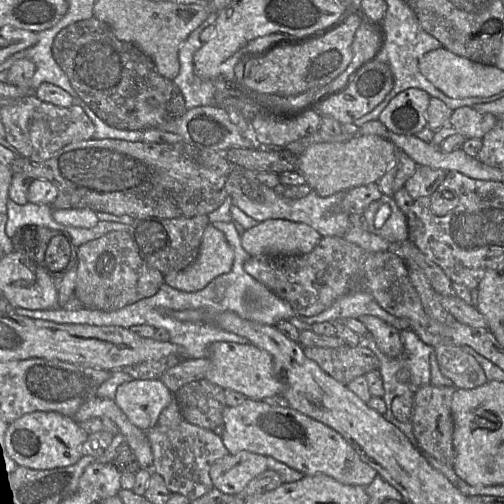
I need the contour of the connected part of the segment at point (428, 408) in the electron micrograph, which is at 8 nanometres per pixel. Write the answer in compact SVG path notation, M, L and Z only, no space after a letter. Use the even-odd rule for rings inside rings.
M431 384L420 388L414 396L414 407L411 417L413 433L420 448L447 466L452 466L454 461L454 422L451 402L455 391L456 388L454 386L435 387Z

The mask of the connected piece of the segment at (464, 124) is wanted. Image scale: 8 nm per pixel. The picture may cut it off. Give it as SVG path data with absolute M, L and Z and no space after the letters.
M470 106L460 107L453 110L450 118L435 131L431 144L439 147L444 139L454 134L461 134L466 139L482 139L497 121L498 118L490 113L480 113Z

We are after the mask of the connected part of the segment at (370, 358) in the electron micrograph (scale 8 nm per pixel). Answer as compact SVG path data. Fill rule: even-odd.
M365 344L357 347L305 347L303 350L307 358L316 362L324 372L345 386L357 377L378 370L380 365L376 355Z

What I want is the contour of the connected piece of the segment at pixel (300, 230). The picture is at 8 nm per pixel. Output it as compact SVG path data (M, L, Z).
M272 219L245 230L241 245L250 257L296 255L310 253L321 238L307 224Z

